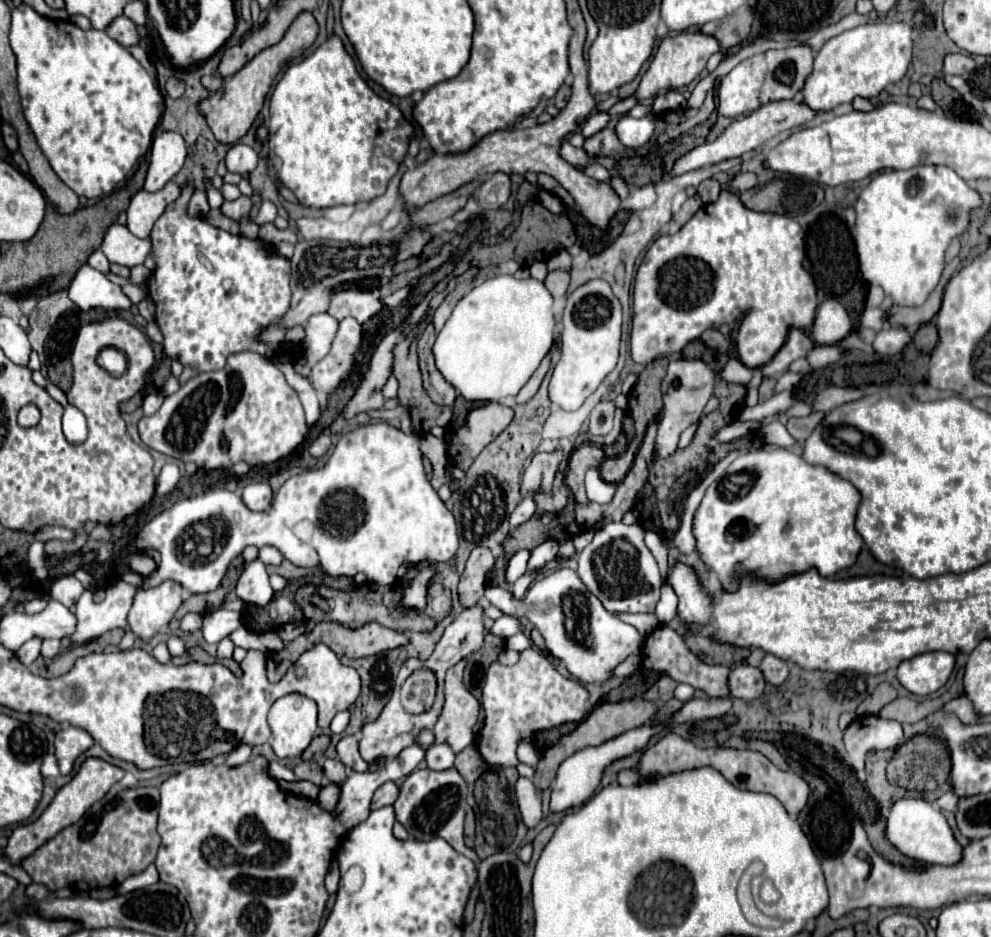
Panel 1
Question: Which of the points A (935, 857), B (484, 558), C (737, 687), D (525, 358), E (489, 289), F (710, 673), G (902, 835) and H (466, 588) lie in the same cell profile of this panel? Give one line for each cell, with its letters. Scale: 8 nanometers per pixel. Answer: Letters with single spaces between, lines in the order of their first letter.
A G
B H
C
D E
F

